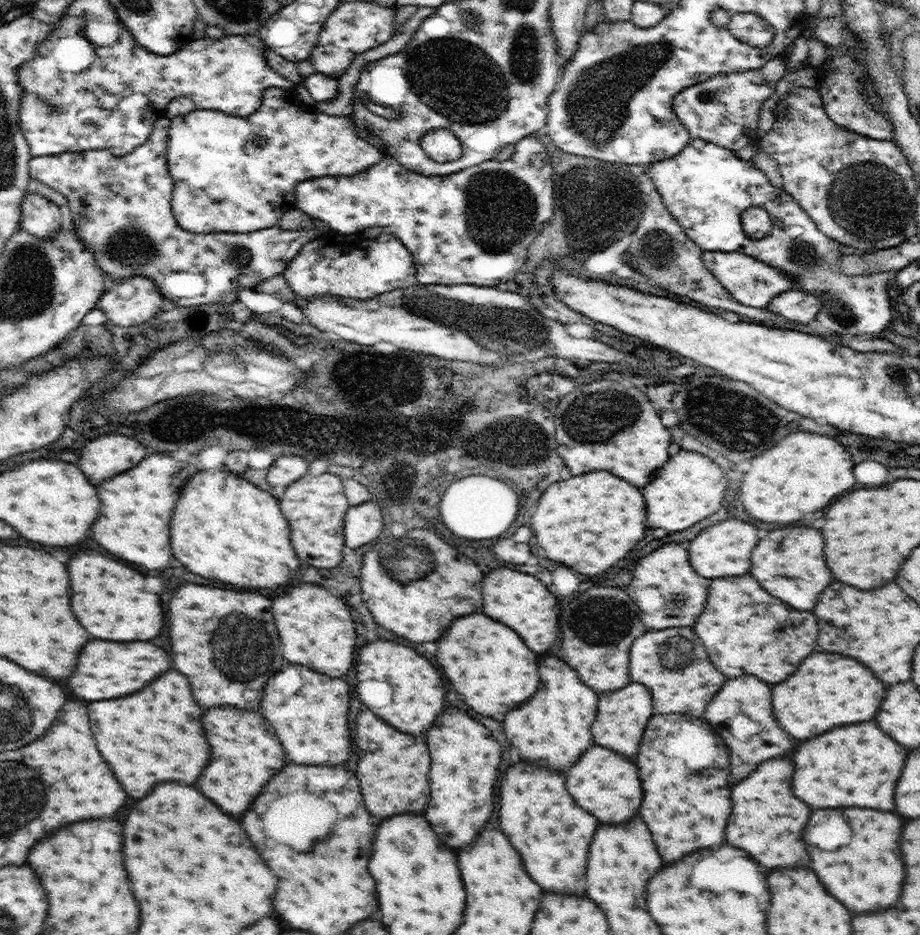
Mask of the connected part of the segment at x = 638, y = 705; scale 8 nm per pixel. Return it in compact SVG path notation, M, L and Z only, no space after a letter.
M632 682L622 690L604 692L598 700L598 714L596 714L596 720L592 724L594 742L600 744L600 746L606 746L606 748L610 748L618 754L624 754L628 758L634 756L638 752L644 728L646 728L650 716L654 714L652 710L654 710L652 696L650 696L650 690L644 688L644 684Z

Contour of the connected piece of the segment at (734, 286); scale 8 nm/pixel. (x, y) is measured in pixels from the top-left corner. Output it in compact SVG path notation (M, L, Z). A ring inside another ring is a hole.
M708 251L702 255L702 260L710 272L722 283L722 286L725 286L740 304L746 306L764 308L774 296L795 288L793 284L795 280L789 274L744 253Z

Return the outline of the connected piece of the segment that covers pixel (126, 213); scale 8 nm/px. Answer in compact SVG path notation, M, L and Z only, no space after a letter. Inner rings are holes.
M164 116L159 118L154 125L153 131L150 133L148 139L144 144L137 146L132 152L126 153L125 156L114 156L108 149L102 149L97 151L82 151L82 152L63 152L55 155L44 155L39 157L32 157L29 160L29 178L34 178L47 184L50 188L54 188L54 191L59 191L64 197L66 197L67 205L69 206L71 221L77 228L77 236L81 240L82 244L85 244L86 248L93 250L93 256L97 260L97 265L102 269L105 275L111 276L114 280L122 280L127 274L131 276L146 276L150 280L154 281L154 284L160 290L160 294L164 298L168 298L174 302L174 304L180 306L200 306L200 304L232 304L237 301L237 293L242 288L254 288L266 279L274 278L279 274L283 274L284 270L288 266L288 263L297 255L297 252L311 240L320 236L322 230L328 230L328 226L322 220L315 218L313 220L313 226L311 228L305 228L305 230L284 230L279 225L272 226L270 228L264 228L257 231L238 233L238 232L210 232L210 233L189 233L185 228L182 228L178 221L174 218L171 211L171 202L173 199L173 186L174 181L169 171L167 161L167 140L170 128L171 119ZM238 251L248 251L251 256L250 260L243 262L239 256Z

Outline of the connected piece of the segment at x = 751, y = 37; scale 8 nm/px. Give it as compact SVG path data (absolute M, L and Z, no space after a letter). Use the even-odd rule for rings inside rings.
M733 13L727 27L738 40L757 48L768 46L775 37L775 28L758 13Z

